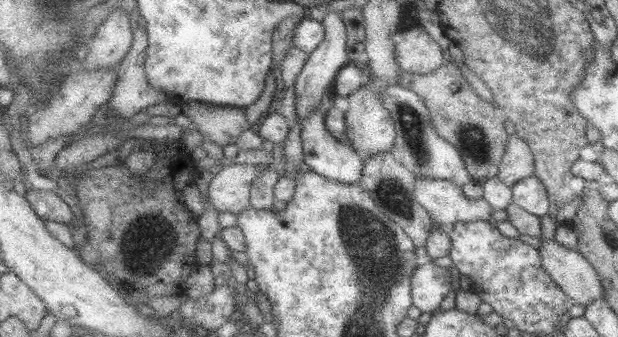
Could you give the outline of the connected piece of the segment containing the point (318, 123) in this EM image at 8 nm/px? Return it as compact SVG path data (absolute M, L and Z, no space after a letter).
M329 103L320 105L316 112L312 112L300 124L305 166L328 180L348 185L358 184L361 182L365 161L360 159L358 153L349 144L336 140L328 132L328 128L326 128L326 111L328 111L328 106Z

